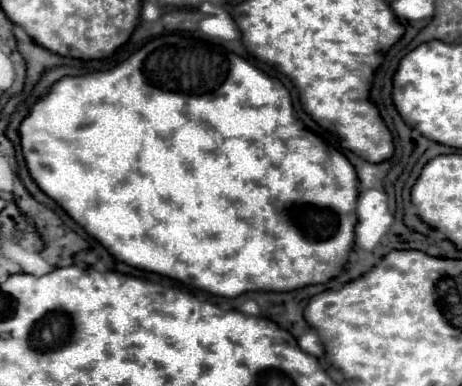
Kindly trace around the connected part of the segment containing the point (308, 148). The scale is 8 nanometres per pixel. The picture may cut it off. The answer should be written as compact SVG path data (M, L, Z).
M163 34L153 38L125 62L107 72L61 78L23 120L21 148L27 168L39 188L57 200L65 212L95 240L99 240L117 260L147 272L175 278L215 296L235 298L255 290L291 292L311 284L327 284L343 272L355 246L359 178L353 164L337 148L323 142L293 116L291 94L277 78L267 76L263 70L223 46L213 46L213 42L193 38L191 34Z

